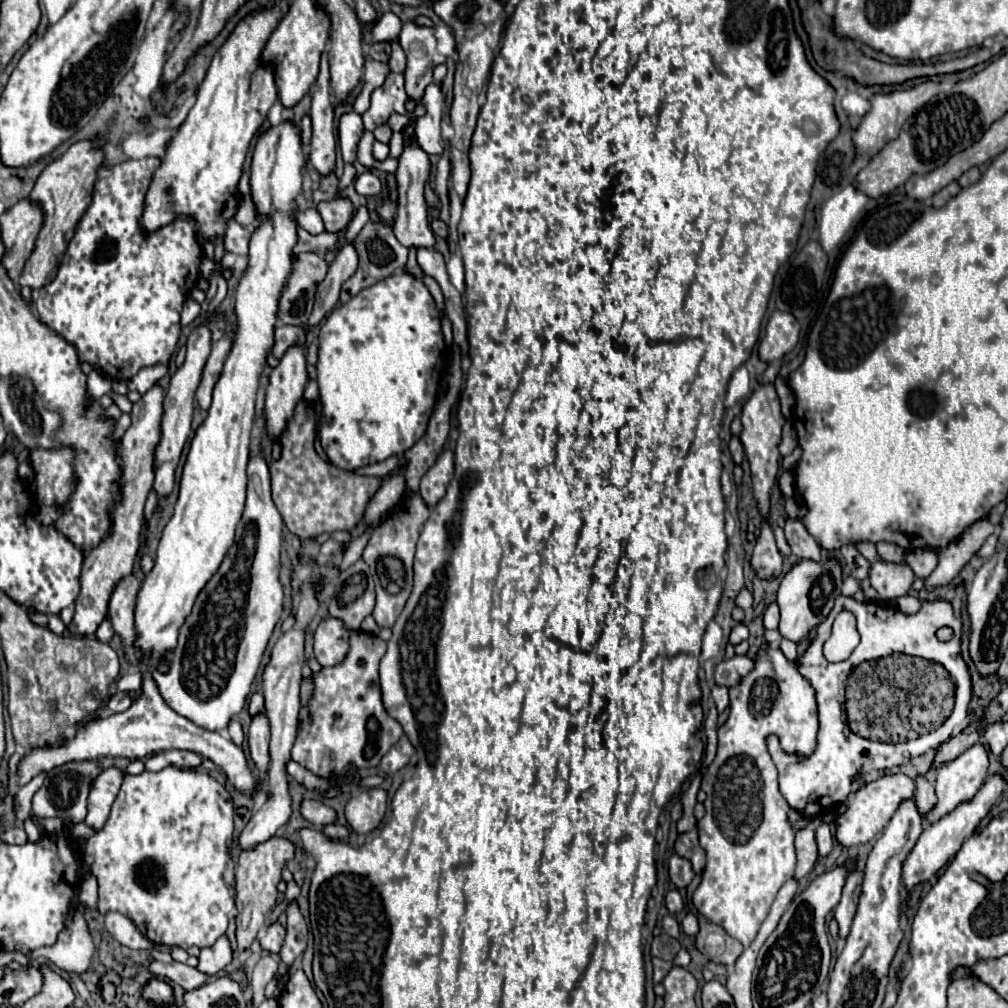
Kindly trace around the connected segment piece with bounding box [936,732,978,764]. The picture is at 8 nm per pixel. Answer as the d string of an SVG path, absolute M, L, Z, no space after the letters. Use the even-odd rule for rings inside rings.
M970 732L970 734L958 734L954 738L950 738L944 746L938 748L938 754L936 754L936 764L946 764L950 760L954 760L962 750L966 750L968 746L972 746L974 742L978 740L978 734Z

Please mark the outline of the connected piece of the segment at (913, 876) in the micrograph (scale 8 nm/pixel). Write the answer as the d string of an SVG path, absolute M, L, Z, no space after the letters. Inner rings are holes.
M990 776L982 788L978 790L976 798L972 798L972 802L964 802L960 804L956 810L952 810L952 814L946 814L940 822L936 822L936 826L926 826L924 832L920 834L916 846L912 848L912 852L906 856L904 864L902 864L902 884L904 888L910 892L916 884L920 882L928 882L952 856L956 856L956 852L960 850L962 842L966 840L968 832L974 834L976 826L982 822L982 818L988 816L990 806L1004 794L1006 790L1006 782L1000 776Z

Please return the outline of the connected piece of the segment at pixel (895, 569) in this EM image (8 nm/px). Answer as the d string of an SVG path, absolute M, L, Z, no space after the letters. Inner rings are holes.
M878 560L870 568L870 584L882 600L896 600L910 592L914 574L908 566Z

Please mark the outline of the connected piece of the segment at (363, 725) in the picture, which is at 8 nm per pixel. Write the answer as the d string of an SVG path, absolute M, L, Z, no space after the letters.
M356 630L348 642L350 650L340 664L302 678L300 688L302 710L292 760L326 780L336 780L346 768L360 772L374 770L404 734L402 726L388 716L380 700L378 664L386 654L386 642L362 630Z

